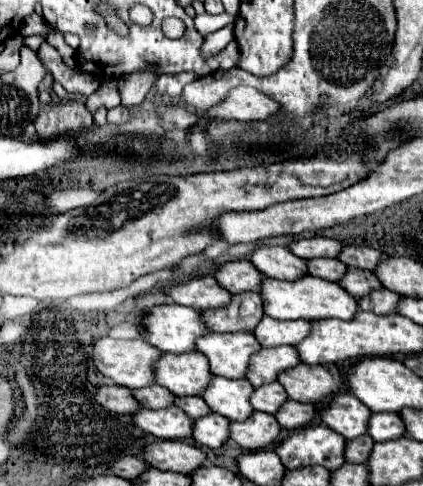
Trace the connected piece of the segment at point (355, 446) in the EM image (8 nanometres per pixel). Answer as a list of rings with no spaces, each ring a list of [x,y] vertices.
[[[363,434],[361,438],[347,440],[347,444],[345,444],[345,460],[351,462],[351,464],[365,464],[373,444],[375,442],[373,442],[373,438],[369,434]]]

